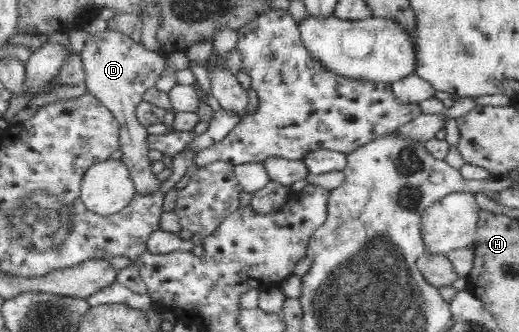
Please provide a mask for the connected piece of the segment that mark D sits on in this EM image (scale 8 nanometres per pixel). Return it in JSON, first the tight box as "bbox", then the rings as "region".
{"bbox":[81,28,167,196],"region":[[[107,28],[89,36],[81,52],[86,85],[90,95],[97,98],[107,110],[110,110],[120,127],[122,151],[121,162],[129,168],[131,178],[135,182],[138,195],[151,196],[157,194],[162,187],[156,174],[151,170],[149,146],[147,145],[148,130],[137,120],[135,108],[141,106],[144,94],[156,87],[161,73],[167,67],[166,56],[148,51],[136,43],[128,35]]]}

